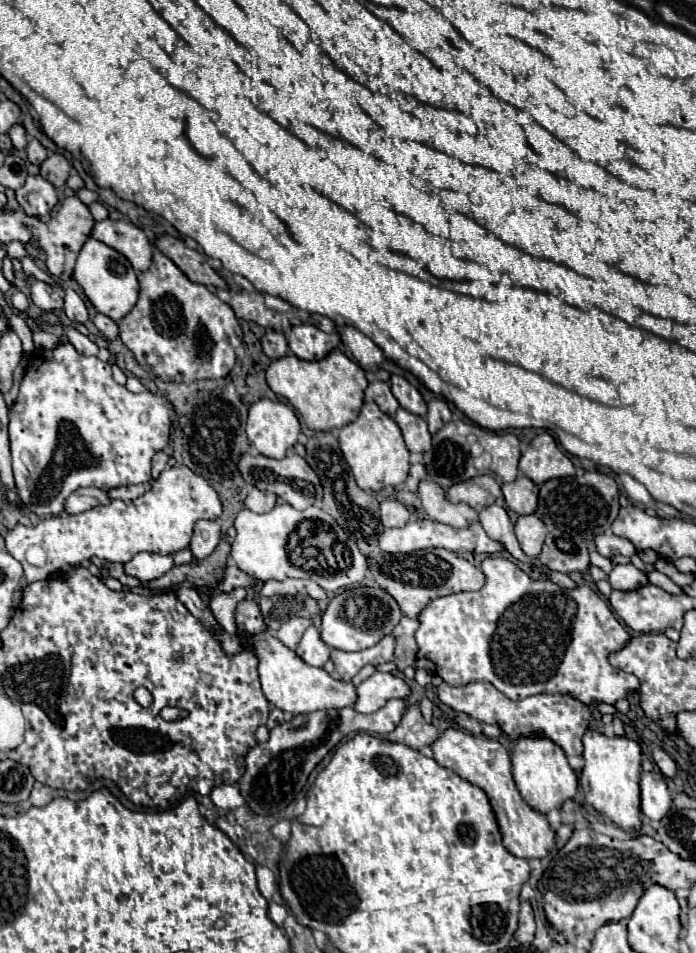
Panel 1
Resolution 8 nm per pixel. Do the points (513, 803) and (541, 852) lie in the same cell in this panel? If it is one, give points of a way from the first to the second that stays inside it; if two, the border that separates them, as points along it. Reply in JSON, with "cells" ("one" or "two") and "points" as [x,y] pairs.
{"cells":"one","points":[[542,838]]}

